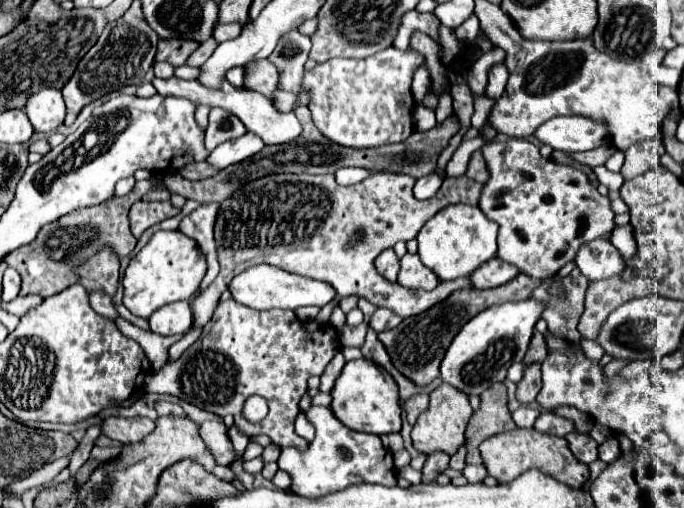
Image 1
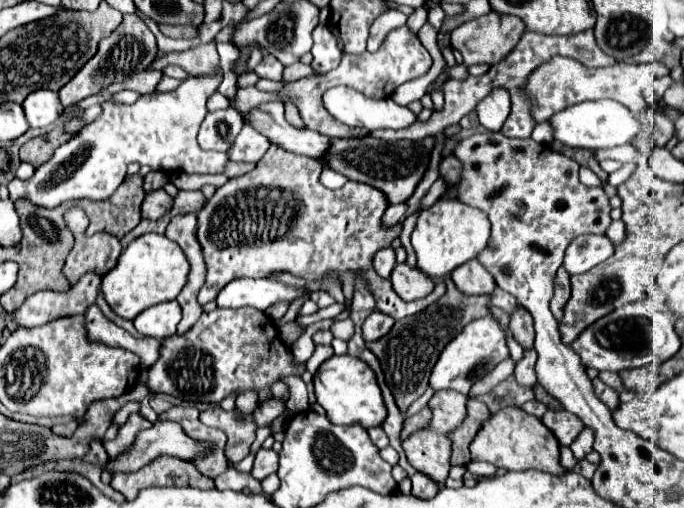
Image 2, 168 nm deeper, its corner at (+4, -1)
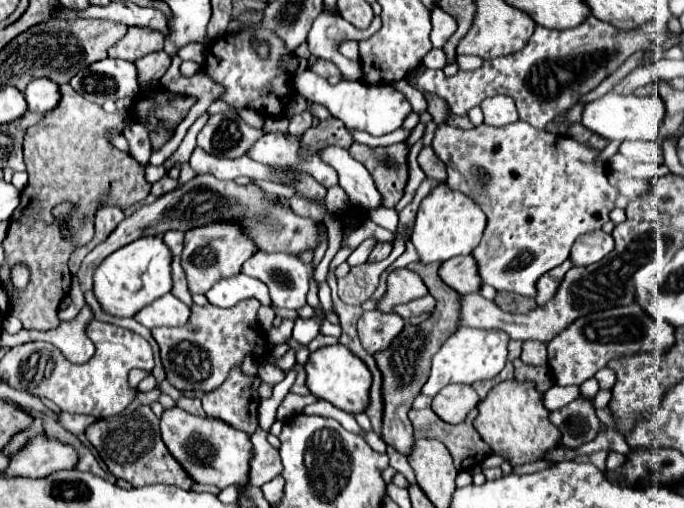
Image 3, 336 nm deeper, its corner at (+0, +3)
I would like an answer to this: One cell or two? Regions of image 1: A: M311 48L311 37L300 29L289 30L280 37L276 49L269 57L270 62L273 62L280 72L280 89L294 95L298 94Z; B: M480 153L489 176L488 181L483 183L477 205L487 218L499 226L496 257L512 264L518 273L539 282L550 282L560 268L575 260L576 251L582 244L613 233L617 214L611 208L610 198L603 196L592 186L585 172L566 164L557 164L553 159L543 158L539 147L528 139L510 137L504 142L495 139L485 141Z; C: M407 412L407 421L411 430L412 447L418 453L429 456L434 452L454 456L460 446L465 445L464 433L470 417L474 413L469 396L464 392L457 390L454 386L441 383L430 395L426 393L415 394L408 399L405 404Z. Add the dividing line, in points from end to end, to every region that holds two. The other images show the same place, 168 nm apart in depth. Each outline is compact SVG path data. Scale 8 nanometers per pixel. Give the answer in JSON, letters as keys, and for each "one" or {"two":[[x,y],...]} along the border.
{"A":"one","B":"one","C":{"two":[[429,395],[428,406],[417,417],[414,426]]}}

